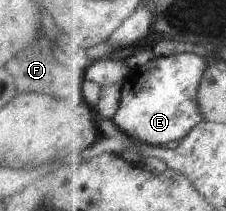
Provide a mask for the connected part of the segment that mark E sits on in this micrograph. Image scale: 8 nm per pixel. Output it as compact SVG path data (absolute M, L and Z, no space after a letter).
M184 52L154 57L145 65L132 70L122 84L120 109L113 122L130 138L148 145L162 147L173 141L181 142L206 120L200 109L199 91L209 64L210 58Z

